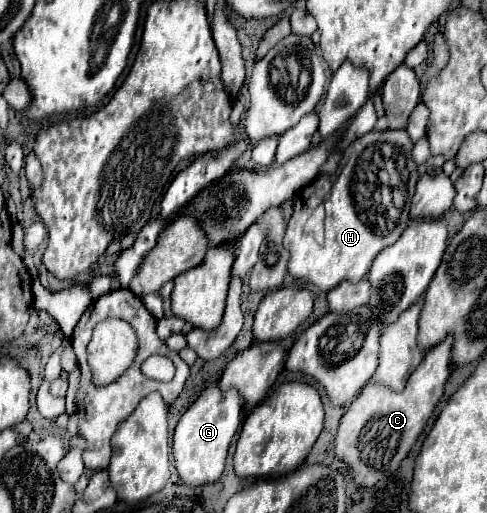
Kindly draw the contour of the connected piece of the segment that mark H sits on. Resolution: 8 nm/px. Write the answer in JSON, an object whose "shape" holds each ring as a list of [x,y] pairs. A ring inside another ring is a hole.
{"shape":[[[385,130],[385,132],[369,132],[355,142],[349,144],[345,150],[345,164],[341,168],[341,174],[337,182],[333,184],[331,194],[323,202],[325,206],[325,238],[319,244],[311,232],[305,232],[303,236],[295,237],[293,234],[285,234],[284,246],[291,252],[289,258],[289,274],[295,280],[309,282],[317,286],[323,292],[329,292],[335,288],[339,282],[359,282],[367,272],[373,262],[373,258],[403,234],[403,230],[409,224],[409,204],[415,192],[417,184],[417,164],[411,158],[413,142],[409,140],[409,134],[405,130]],[[381,172],[387,172],[391,178],[391,186],[385,186],[383,180],[379,178]]]}

